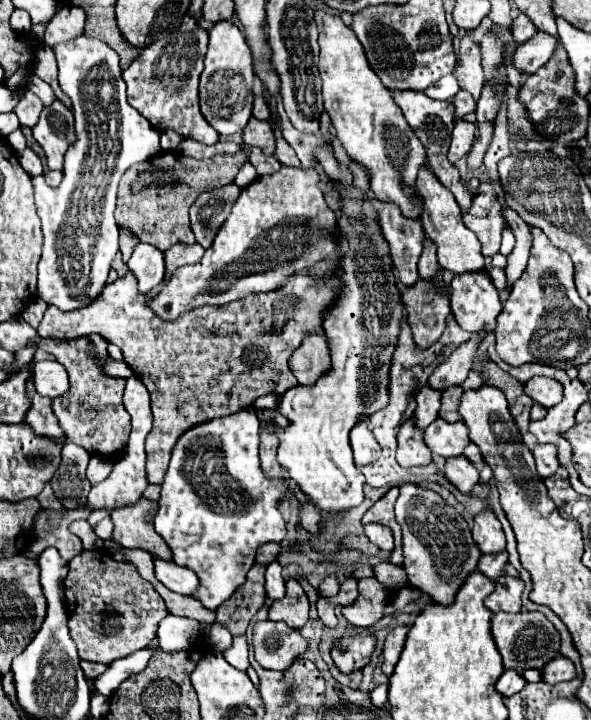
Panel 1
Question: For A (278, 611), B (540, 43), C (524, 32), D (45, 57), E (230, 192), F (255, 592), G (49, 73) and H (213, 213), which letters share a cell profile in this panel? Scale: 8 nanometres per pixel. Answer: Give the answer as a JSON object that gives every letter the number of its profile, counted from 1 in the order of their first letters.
{"A":1,"B":2,"C":3,"D":4,"E":5,"F":6,"G":4,"H":5}

